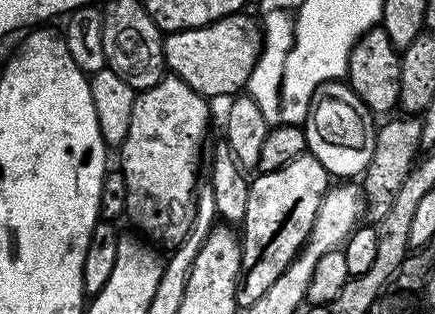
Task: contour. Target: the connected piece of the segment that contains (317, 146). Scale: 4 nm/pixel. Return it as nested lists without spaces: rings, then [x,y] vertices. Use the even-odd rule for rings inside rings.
[[[335,81],[318,88],[310,113],[306,116],[306,150],[324,165],[330,176],[350,181],[353,175],[361,176],[372,160],[375,124],[370,124],[371,116],[365,107],[358,102],[354,91],[342,81]]]

